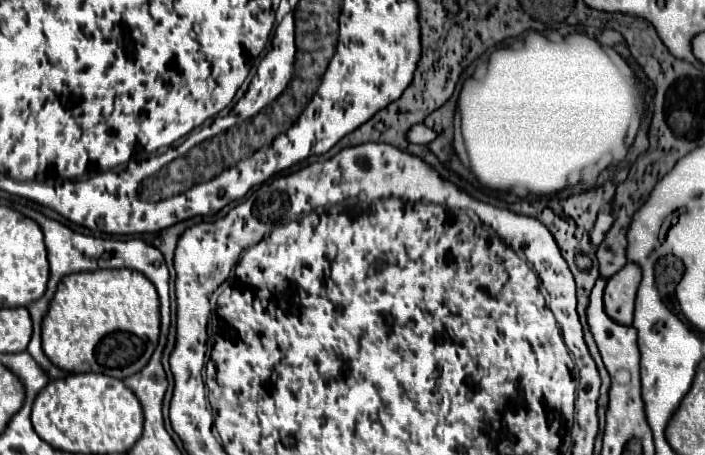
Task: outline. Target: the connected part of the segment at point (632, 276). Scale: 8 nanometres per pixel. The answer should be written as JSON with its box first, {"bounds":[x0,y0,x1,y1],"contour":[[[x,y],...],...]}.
{"bounds":[605,262,641,324],"contour":[[[627,262],[627,266],[623,266],[615,278],[609,278],[605,288],[605,310],[613,320],[621,324],[633,322],[633,304],[639,284],[641,270],[635,262]]]}

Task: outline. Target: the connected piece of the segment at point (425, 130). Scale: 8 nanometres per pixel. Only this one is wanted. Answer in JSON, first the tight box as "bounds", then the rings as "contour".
{"bounds":[407,124,437,144],"contour":[[[415,124],[415,126],[409,130],[409,134],[407,134],[407,140],[409,140],[409,142],[415,142],[415,144],[429,144],[429,142],[433,142],[435,138],[437,138],[437,132],[431,130],[431,128],[425,126],[425,124]]]}

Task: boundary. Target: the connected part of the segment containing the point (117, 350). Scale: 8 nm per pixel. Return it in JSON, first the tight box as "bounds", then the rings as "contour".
{"bounds":[43,268,161,380],"contour":[[[117,268],[69,274],[59,282],[55,298],[43,318],[43,350],[55,366],[67,372],[99,372],[123,380],[137,374],[149,362],[157,346],[161,326],[159,306],[161,302],[155,286],[151,286],[147,276],[139,274],[137,270]]]}

